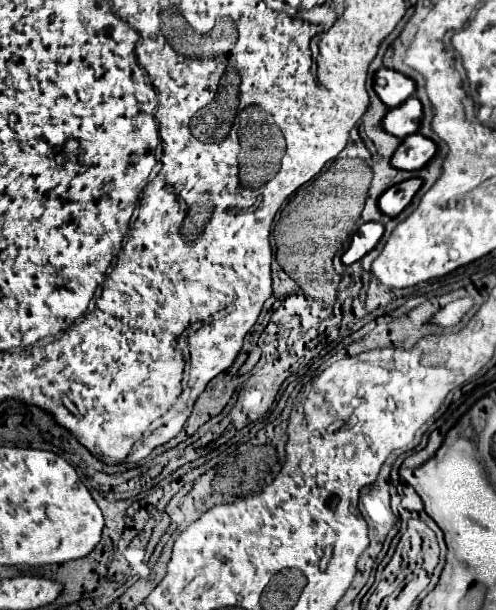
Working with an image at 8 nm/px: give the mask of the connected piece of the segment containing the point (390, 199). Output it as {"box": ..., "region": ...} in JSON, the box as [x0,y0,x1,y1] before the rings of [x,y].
{"box":[379,179,421,217],"region":[[[407,179],[407,181],[401,181],[397,185],[391,185],[379,197],[379,211],[383,215],[395,217],[397,213],[401,213],[409,205],[409,201],[413,199],[413,195],[417,193],[419,187],[421,187],[421,179]]]}

